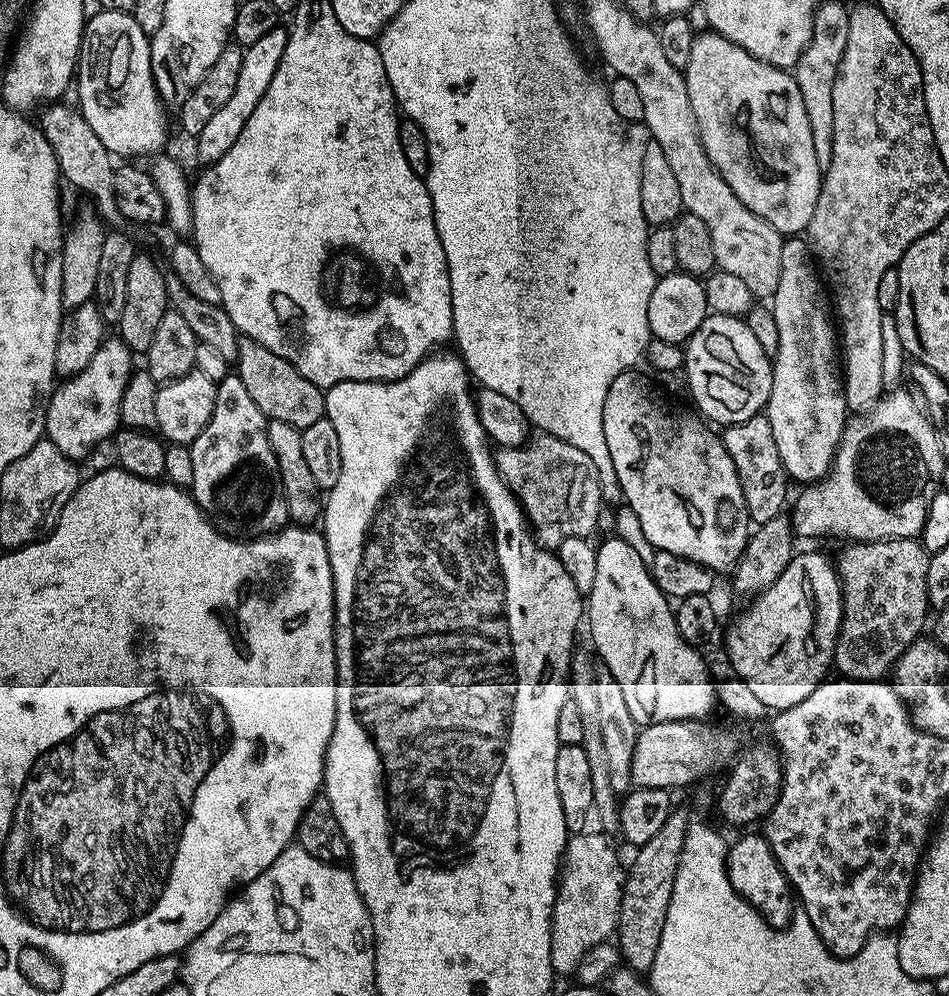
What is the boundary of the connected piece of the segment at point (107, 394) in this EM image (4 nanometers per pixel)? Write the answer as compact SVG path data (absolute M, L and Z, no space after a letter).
M108 338L86 370L55 385L44 419L46 439L54 442L54 446L58 446L58 450L62 450L62 454L69 456L73 462L80 462L83 456L90 455L104 439L105 443L121 427L122 390L126 390L126 382L132 377L132 360L134 354L123 340Z

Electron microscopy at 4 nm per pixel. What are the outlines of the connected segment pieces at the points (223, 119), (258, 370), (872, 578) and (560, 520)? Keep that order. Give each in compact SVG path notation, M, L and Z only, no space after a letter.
M281 26L270 30L270 34L265 34L259 42L254 42L254 46L244 49L242 70L238 73L238 86L234 86L234 95L216 111L210 122L206 122L206 127L194 138L196 156L201 160L201 165L207 166L218 162L222 154L226 154L230 146L234 146L234 142L238 142L238 134L242 134L246 118L254 114L258 102L262 102L262 94L266 94L266 89L274 79L274 70L278 70L278 62L286 50L287 41L288 28Z
M249 336L240 337L234 372L242 378L250 398L254 398L254 406L258 406L258 410L262 410L262 414L268 420L286 422L302 430L306 426L314 426L314 422L325 419L325 389L310 382L310 378L306 378L294 365L286 362L286 358L274 354L274 350L266 350L262 342L254 342Z
M919 539L910 540L870 540L867 542L852 542L840 552L840 557L835 557L836 574L840 578L840 597L844 603L844 613L840 619L840 638L836 642L836 654L834 657L834 668L843 679L846 680L884 680L896 667L896 659L903 654L908 645L914 640L921 639L924 628L924 619L930 616L930 605L926 594L926 572L928 570L929 552L924 549Z
M540 434L529 439L521 448L500 448L495 453L496 473L504 480L504 484L512 491L512 495L519 500L524 509L524 518L537 544L542 548L555 550L566 538L579 536L591 537L595 530L595 520L600 516L604 495L598 482L598 474L594 470L594 462L578 450L578 446L570 446L570 442L560 440L556 436Z

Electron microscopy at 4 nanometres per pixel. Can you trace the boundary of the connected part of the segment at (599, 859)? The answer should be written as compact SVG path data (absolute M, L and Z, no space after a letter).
M585 830L568 837L568 845L564 847L562 871L558 876L556 904L552 907L552 933L550 934L550 962L553 973L571 977L576 971L578 962L582 962L582 954L590 950L590 946L605 943L615 933L616 919L620 913L620 899L624 893L625 865L620 865L616 852L607 835L599 830Z

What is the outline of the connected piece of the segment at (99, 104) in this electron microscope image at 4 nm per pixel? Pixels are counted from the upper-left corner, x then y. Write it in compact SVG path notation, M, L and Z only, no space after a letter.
M103 10L96 17L90 17L84 25L84 40L80 43L80 58L75 80L80 87L78 111L90 122L90 130L98 134L102 146L116 158L140 158L152 150L152 144L164 144L168 140L168 116L165 105L156 95L156 83L152 73L152 63L148 59L150 51L149 33L138 26L133 16L126 12Z

